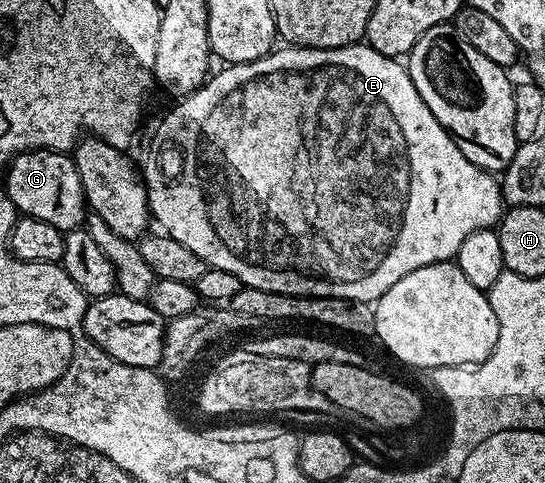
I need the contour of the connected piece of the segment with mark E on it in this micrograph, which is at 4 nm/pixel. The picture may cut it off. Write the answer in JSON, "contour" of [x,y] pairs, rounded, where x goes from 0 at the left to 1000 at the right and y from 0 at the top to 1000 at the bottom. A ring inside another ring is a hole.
{"contour":[[[651,91],[631,99],[565,99],[563,95],[527,93],[517,101],[525,104],[505,99],[477,124],[409,135],[406,139],[409,145],[402,153],[398,149],[387,151],[365,186],[354,186],[332,207],[321,209],[327,213],[299,240],[297,255],[284,265],[283,288],[275,294],[275,313],[268,319],[264,400],[268,420],[275,424],[281,458],[284,462],[290,458],[297,466],[292,470],[314,493],[330,497],[330,505],[338,505],[343,513],[352,513],[352,522],[360,522],[360,530],[376,538],[380,553],[426,563],[426,571],[440,578],[446,592],[497,600],[508,609],[545,609],[565,617],[637,617],[639,621],[684,629],[697,613],[705,613],[705,605],[712,605],[712,596],[719,596],[719,588],[727,588],[727,580],[749,571],[749,563],[763,563],[763,555],[778,555],[794,542],[828,540],[839,528],[844,505],[851,505],[851,497],[866,480],[912,470],[925,441],[925,412],[916,371],[901,354],[883,352],[873,340],[866,340],[859,331],[859,323],[851,323],[851,315],[844,315],[833,286],[807,259],[800,240],[793,240],[793,232],[785,232],[778,207],[771,207],[771,190],[763,190],[763,174],[756,174],[750,143],[739,130],[736,137],[736,126],[730,120],[705,116],[697,108],[690,108],[677,91]]]}

